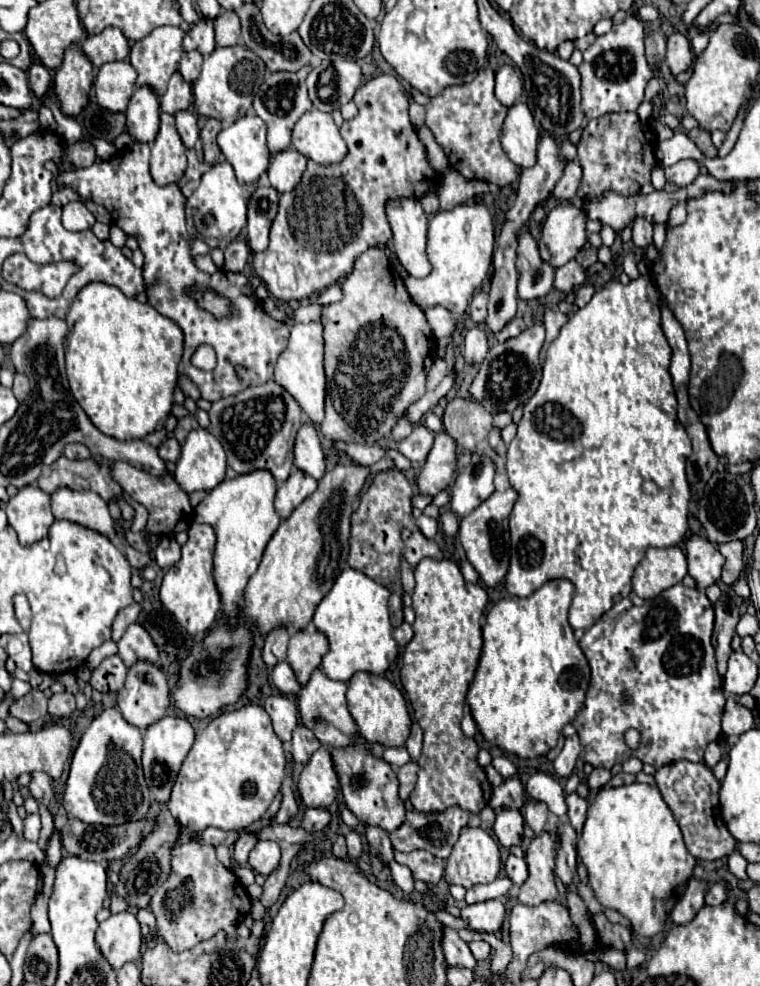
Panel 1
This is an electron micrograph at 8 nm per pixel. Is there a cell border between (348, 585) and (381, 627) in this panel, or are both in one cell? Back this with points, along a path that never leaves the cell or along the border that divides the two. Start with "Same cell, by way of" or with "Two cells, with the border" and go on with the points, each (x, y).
Same cell, by way of (371, 614), (378, 627)

